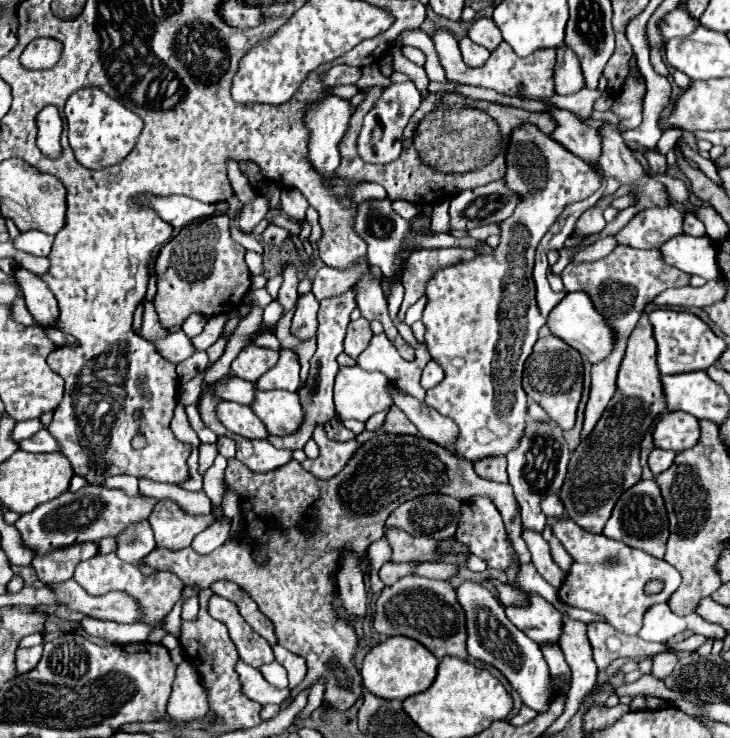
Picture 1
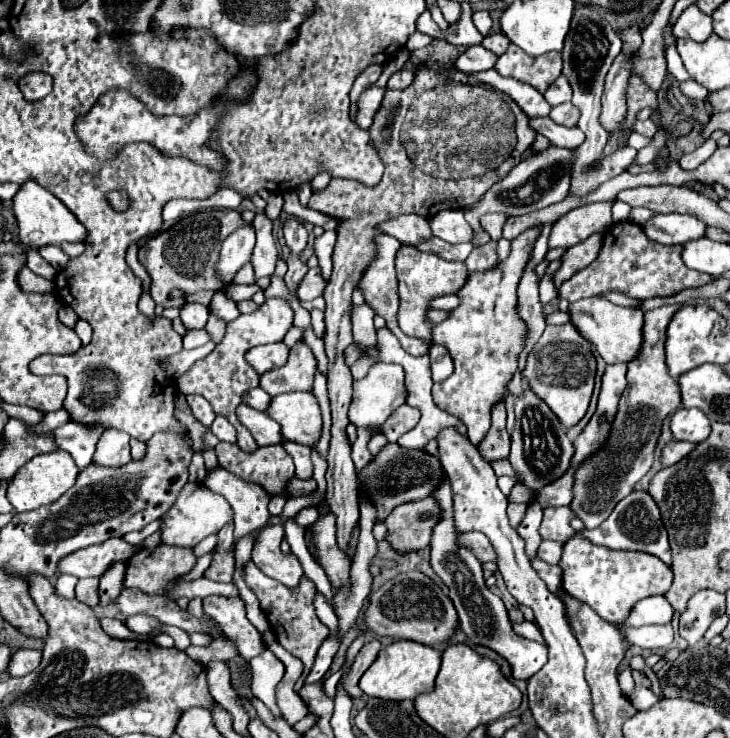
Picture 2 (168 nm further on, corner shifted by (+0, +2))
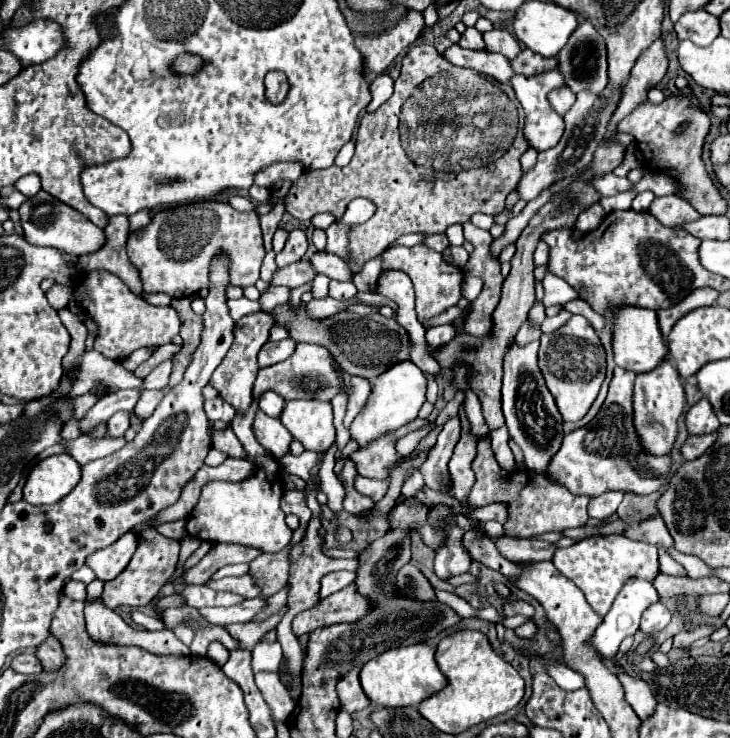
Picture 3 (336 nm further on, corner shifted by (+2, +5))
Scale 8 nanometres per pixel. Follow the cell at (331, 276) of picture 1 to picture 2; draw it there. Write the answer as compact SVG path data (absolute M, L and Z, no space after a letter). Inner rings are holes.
M310 268L306 272L306 278L302 278L302 282L298 284L298 298L300 301L313 301L324 294L326 288L326 280L320 274L320 268Z

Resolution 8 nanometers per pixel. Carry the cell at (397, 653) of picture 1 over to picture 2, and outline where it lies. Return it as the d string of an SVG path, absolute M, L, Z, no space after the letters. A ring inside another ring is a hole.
M396 640L380 650L374 664L360 678L360 688L366 696L382 700L414 700L420 694L434 690L434 680L440 670L440 652L418 642Z

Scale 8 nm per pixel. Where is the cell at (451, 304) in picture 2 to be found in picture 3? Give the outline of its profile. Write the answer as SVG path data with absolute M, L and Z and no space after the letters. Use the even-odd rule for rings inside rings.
M468 275L468 277L464 279L464 285L462 285L462 297L464 297L464 299L468 299L468 301L472 301L472 299L480 293L480 289L482 289L480 279L476 279L476 277Z

